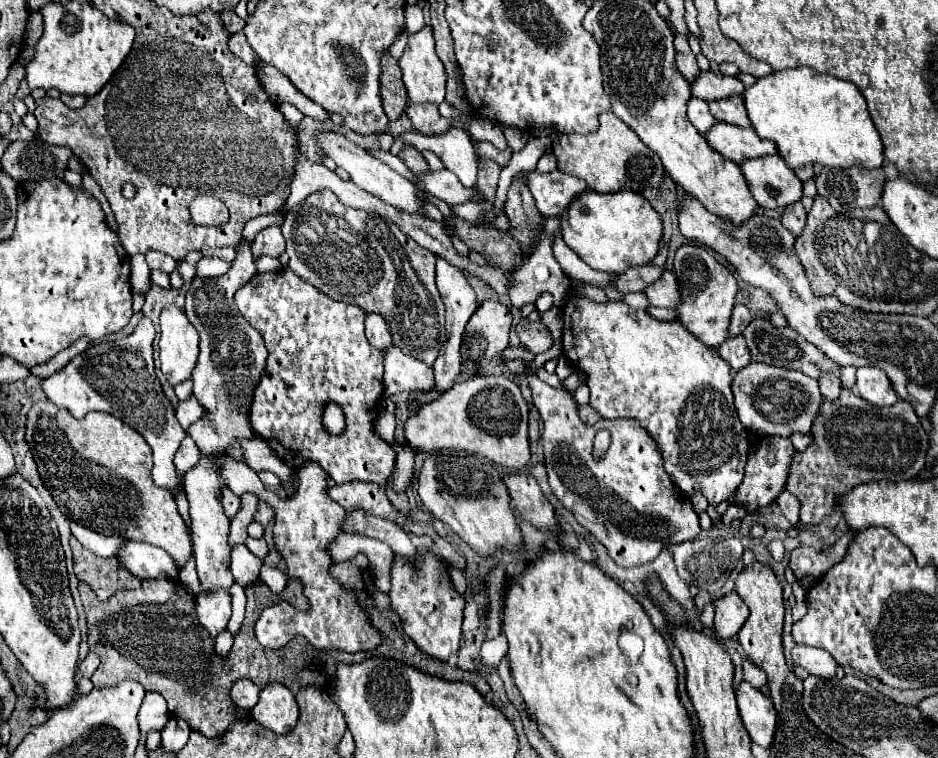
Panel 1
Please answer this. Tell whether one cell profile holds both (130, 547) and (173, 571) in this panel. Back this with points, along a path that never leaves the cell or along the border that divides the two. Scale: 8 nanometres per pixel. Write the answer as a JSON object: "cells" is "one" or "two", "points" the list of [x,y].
{"cells":"one","points":[[152,564]]}

